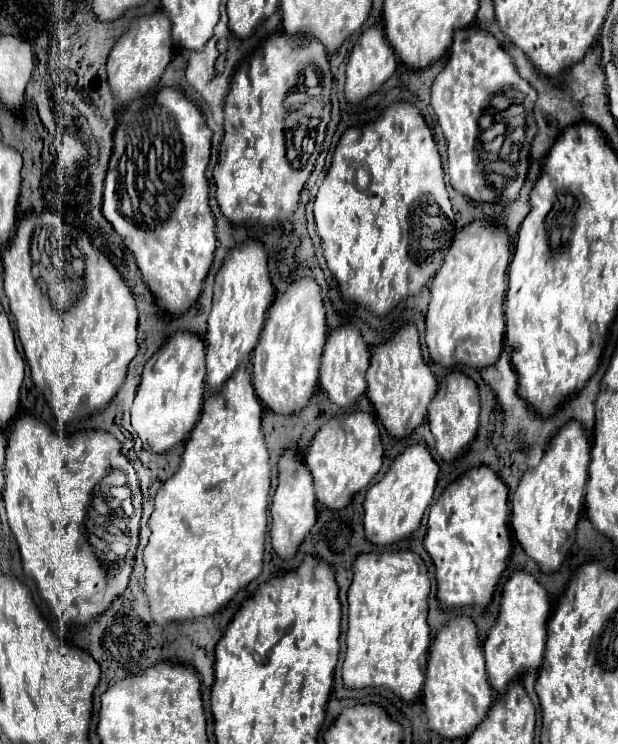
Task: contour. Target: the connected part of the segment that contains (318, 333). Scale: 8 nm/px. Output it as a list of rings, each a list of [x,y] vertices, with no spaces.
[[[299,278],[289,284],[289,288],[279,294],[271,306],[269,314],[265,320],[265,330],[261,330],[261,342],[257,344],[257,350],[253,350],[253,386],[263,402],[263,406],[271,408],[273,412],[281,414],[293,414],[301,410],[309,398],[315,394],[319,386],[319,360],[321,360],[321,350],[327,338],[327,326],[325,326],[325,306],[321,298],[321,290],[313,278]]]

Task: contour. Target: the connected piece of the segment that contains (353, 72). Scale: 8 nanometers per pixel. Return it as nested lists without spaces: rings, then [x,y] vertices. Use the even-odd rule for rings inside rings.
[[[379,24],[367,28],[357,44],[353,46],[351,50],[351,56],[349,56],[349,62],[347,62],[347,84],[345,84],[345,98],[349,102],[361,102],[367,94],[375,92],[397,68],[397,56],[393,52],[393,48],[389,46],[385,34],[383,34],[383,28]]]

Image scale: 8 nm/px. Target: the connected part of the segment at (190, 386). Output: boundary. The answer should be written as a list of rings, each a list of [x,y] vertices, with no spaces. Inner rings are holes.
[[[193,332],[173,334],[145,364],[141,384],[131,408],[131,424],[145,448],[167,452],[177,442],[187,440],[197,424],[205,392],[205,342]]]

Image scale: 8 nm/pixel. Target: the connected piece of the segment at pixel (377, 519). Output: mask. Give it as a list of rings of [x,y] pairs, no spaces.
[[[411,444],[395,456],[389,472],[369,488],[365,496],[365,538],[371,544],[393,544],[409,538],[421,524],[421,518],[431,504],[437,486],[439,466],[425,444]]]

